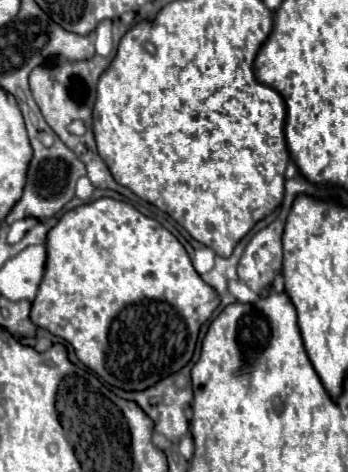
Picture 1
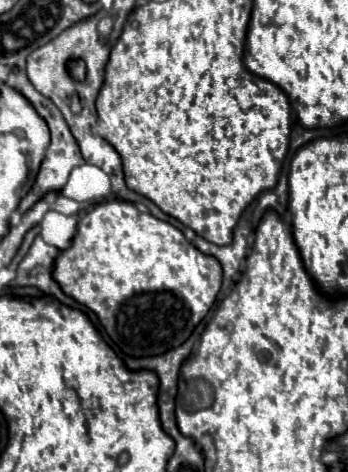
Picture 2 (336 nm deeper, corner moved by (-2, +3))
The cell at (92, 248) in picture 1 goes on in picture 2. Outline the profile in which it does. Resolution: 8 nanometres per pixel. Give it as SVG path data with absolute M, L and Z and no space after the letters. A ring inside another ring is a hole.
M114 199L100 203L90 213L82 215L72 247L56 257L54 279L66 295L98 315L110 339L126 355L150 357L182 345L206 317L220 291L222 267L216 257L198 251L174 225L138 211L128 201Z

